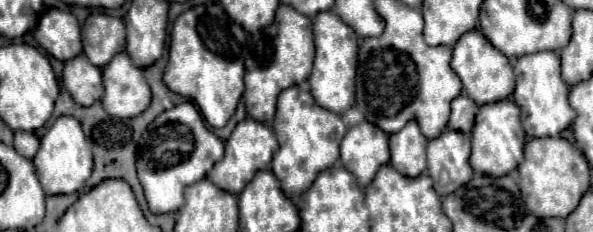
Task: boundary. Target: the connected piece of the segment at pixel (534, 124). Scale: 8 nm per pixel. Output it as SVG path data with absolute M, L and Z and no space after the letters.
M540 51L518 57L514 63L516 89L514 101L522 109L522 125L528 137L558 137L576 117L576 111L568 105L568 85L560 79L560 57L554 51Z

